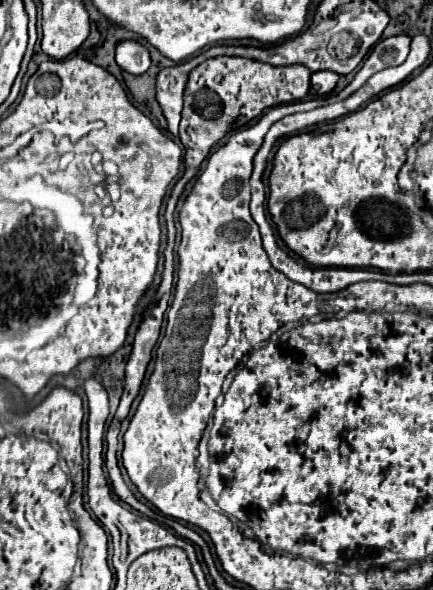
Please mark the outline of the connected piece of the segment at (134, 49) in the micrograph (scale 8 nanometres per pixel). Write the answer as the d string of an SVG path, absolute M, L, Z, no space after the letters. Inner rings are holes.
M133 40L117 44L117 64L129 74L145 74L151 66L151 58L145 46Z

